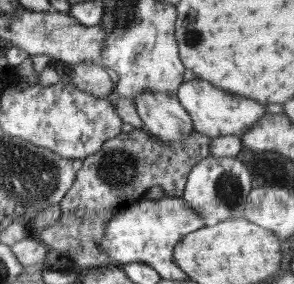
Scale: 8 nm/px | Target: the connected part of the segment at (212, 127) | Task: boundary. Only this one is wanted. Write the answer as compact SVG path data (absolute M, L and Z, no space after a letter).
M195 78L184 81L176 93L180 105L190 114L193 128L209 138L224 137L227 135L238 136L250 129L264 114L266 104L240 95L226 93L209 82Z

